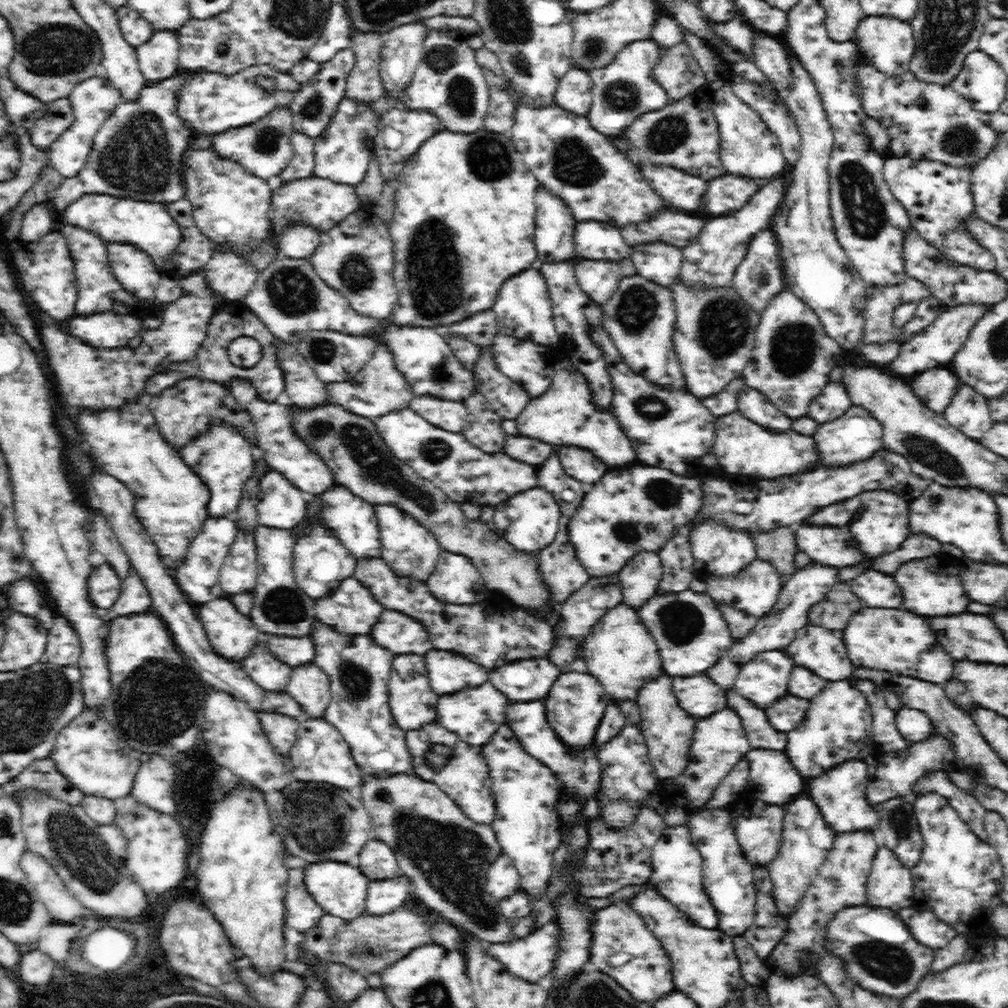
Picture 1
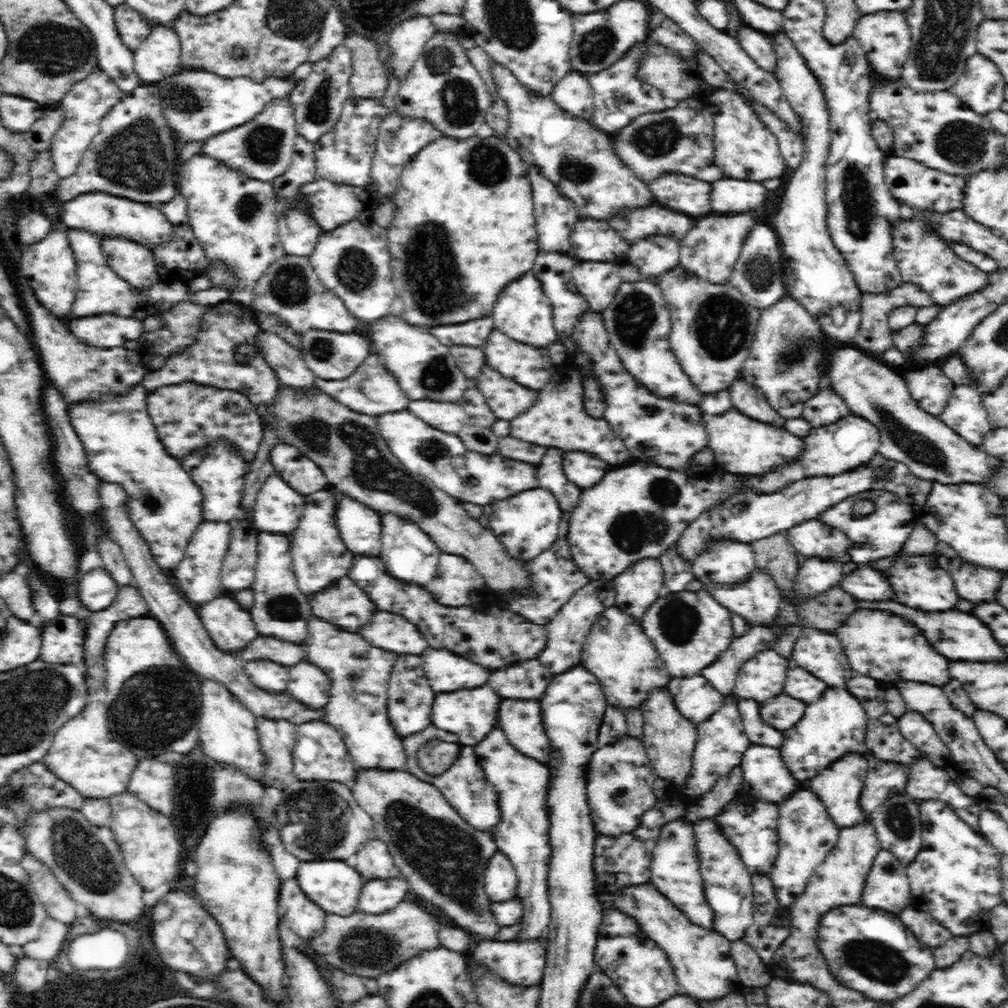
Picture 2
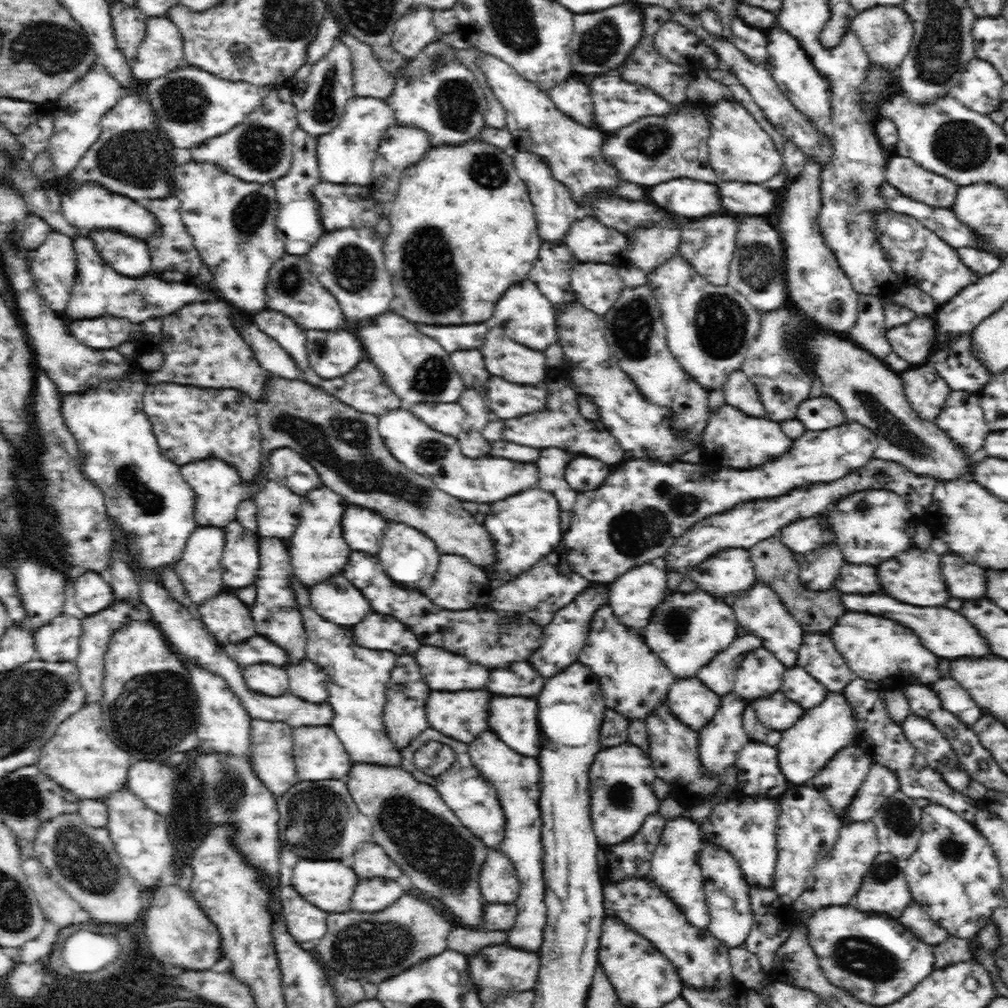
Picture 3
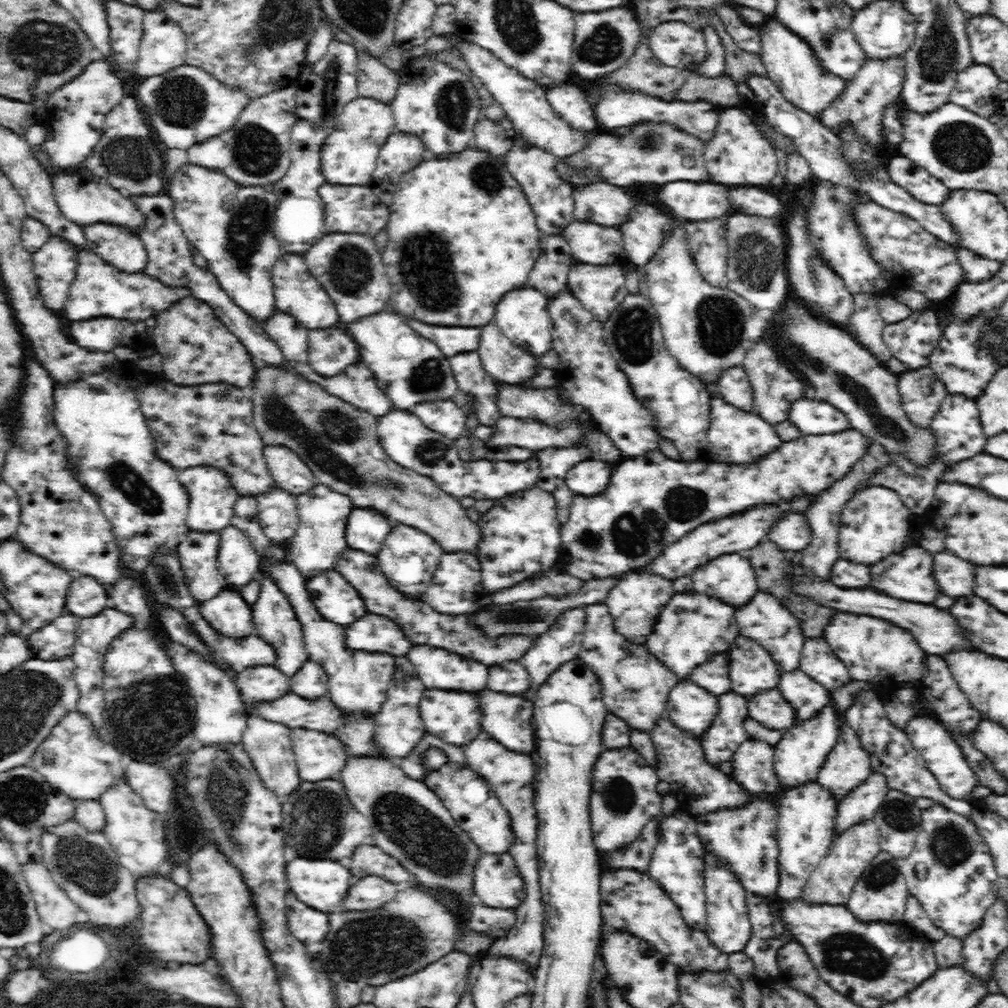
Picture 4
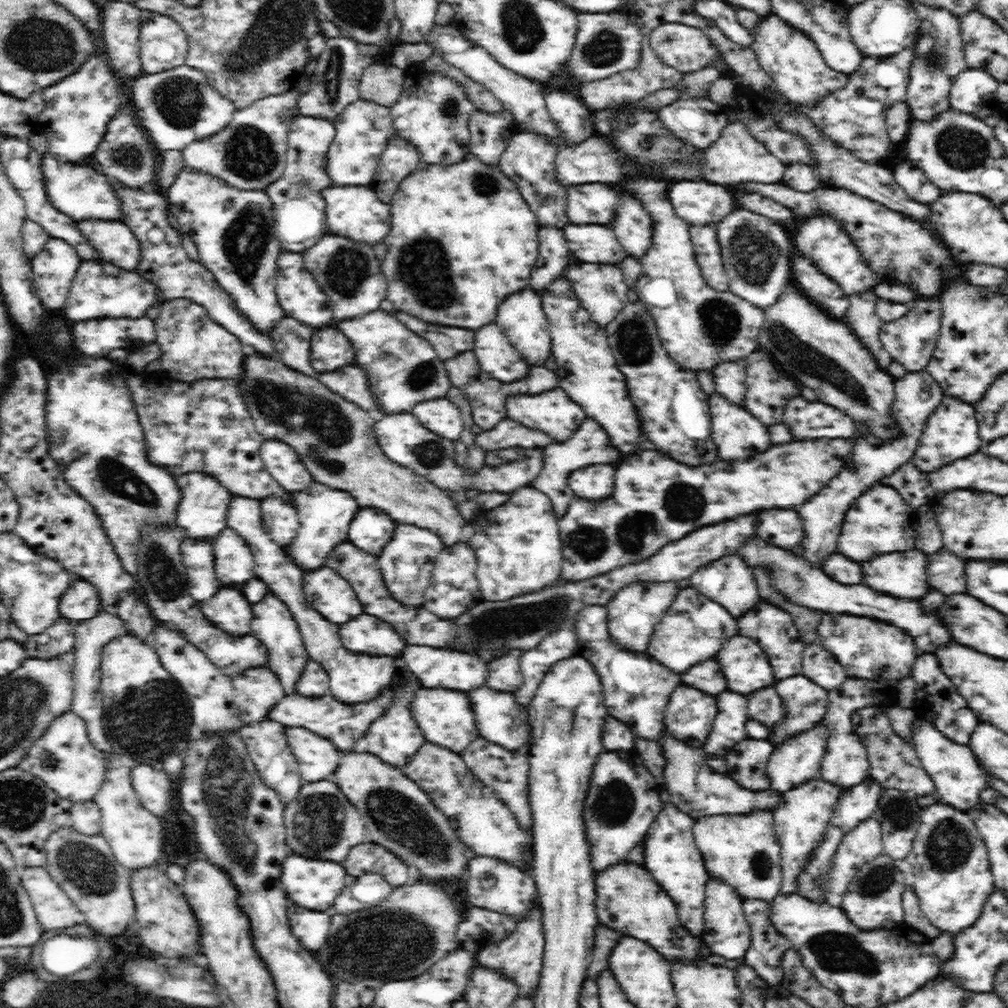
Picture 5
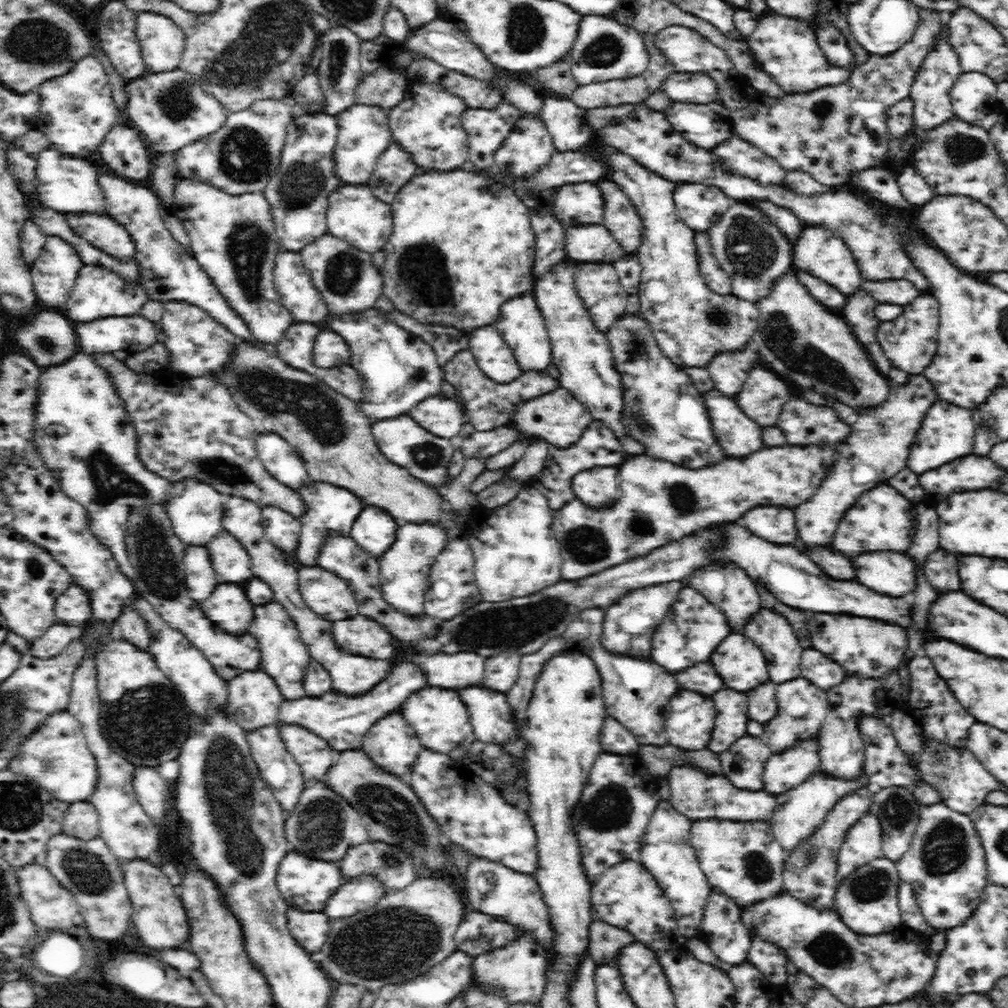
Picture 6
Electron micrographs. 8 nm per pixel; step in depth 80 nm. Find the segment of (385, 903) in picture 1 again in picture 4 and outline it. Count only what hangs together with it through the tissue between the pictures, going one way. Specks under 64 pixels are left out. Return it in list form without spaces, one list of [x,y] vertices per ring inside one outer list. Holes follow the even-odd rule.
[[[377,875],[354,879],[342,902],[342,910],[362,911],[378,908],[392,900],[396,892],[396,883],[388,882]]]

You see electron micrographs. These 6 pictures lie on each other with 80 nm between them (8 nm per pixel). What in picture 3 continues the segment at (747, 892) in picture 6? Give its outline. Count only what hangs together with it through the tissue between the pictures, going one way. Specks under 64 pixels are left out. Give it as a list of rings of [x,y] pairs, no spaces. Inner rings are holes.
[[[766,798],[758,800],[730,800],[712,808],[708,818],[700,822],[701,836],[714,840],[737,860],[750,887],[773,888],[777,861],[777,826],[780,816],[779,805]]]

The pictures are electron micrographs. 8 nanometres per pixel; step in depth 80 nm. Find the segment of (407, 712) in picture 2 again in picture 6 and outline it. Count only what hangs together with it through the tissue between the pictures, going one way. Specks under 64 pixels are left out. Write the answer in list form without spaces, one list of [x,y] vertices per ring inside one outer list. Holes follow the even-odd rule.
[[[400,710],[390,712],[389,715],[377,720],[369,728],[369,732],[362,740],[360,751],[367,753],[371,760],[385,772],[395,774],[395,776],[404,780],[407,780],[411,775],[411,768],[414,768],[418,754],[424,750],[417,733],[412,728],[412,725],[406,722],[406,718],[402,716]]]

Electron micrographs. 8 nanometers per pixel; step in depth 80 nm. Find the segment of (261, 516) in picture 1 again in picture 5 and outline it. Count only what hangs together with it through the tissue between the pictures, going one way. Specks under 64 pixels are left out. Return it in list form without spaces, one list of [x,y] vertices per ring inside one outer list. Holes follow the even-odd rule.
[[[265,497],[259,501],[263,527],[270,539],[281,547],[287,547],[297,536],[299,516],[288,498]]]

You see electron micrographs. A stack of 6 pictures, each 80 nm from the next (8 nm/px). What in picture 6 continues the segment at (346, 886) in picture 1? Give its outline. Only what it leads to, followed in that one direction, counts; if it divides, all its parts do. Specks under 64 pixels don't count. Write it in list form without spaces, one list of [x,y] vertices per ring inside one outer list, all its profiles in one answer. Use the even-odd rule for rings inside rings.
[[[287,852],[286,860],[282,860],[282,868],[278,868],[276,884],[278,891],[282,892],[282,898],[286,898],[286,904],[290,908],[296,908],[304,912],[320,912],[326,904],[326,900],[333,896],[334,892],[344,882],[341,870],[332,862],[326,860],[310,860],[298,852]]]

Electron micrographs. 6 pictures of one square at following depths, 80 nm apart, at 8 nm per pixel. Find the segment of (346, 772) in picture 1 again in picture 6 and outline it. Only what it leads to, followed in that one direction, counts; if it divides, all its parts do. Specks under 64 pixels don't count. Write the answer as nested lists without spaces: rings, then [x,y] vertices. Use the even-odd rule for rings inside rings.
[[[277,722],[281,740],[285,742],[287,751],[300,766],[304,778],[324,781],[329,769],[338,763],[341,753],[333,750],[320,736],[314,736],[303,726]]]

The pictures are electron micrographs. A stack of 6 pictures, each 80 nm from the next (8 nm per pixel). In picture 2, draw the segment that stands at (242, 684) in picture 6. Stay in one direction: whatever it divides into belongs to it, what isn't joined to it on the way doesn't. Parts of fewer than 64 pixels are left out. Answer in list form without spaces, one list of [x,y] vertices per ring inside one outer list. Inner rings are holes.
[[[254,659],[243,663],[250,682],[269,693],[286,692],[290,675],[289,669],[281,664],[266,659]]]

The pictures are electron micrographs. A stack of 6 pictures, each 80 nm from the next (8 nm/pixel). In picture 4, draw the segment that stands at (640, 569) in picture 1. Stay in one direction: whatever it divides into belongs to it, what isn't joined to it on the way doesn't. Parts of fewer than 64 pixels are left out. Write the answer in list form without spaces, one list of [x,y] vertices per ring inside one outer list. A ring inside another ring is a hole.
[[[630,571],[621,578],[619,583],[609,592],[605,605],[610,608],[612,614],[612,623],[614,631],[624,635],[632,640],[645,640],[653,630],[654,622],[664,605],[669,603],[671,597],[676,594],[672,587],[672,581],[660,576],[654,576],[652,573],[644,571]],[[652,626],[652,628],[650,628]],[[626,632],[626,634],[624,634]]]

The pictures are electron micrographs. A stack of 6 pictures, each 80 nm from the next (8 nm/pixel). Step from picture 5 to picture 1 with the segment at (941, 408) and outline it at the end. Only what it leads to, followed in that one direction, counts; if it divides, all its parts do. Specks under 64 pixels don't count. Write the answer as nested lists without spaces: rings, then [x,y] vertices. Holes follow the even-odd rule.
[[[960,384],[953,400],[941,413],[950,425],[961,429],[970,439],[979,441],[990,430],[993,419],[989,415],[987,399],[966,384]]]

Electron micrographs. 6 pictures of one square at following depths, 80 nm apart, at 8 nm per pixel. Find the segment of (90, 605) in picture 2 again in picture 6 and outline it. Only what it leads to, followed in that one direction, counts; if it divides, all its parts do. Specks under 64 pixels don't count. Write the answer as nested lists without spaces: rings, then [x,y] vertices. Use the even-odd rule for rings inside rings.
[[[71,585],[66,592],[58,596],[54,604],[54,617],[60,625],[84,627],[92,618],[90,596],[80,585]]]

